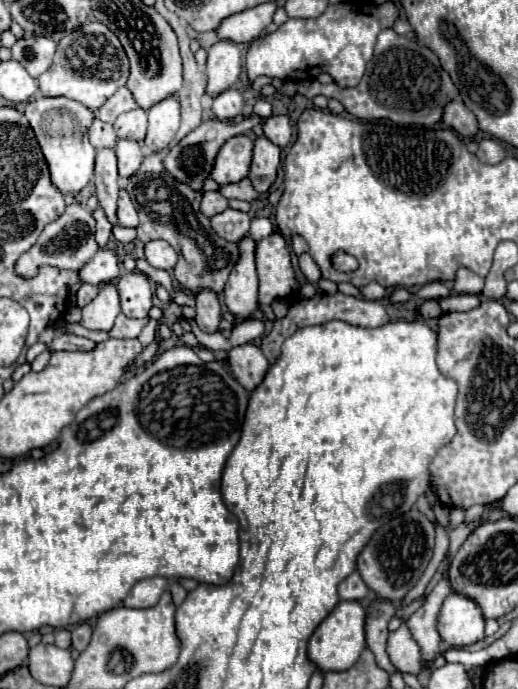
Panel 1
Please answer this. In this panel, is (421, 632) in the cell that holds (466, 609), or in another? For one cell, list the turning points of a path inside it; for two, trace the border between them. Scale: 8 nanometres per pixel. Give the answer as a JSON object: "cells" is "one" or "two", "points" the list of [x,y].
{"cells":"two","points":[[444,645],[438,630],[436,630],[436,620],[438,612],[442,607],[442,602],[453,591]]}

